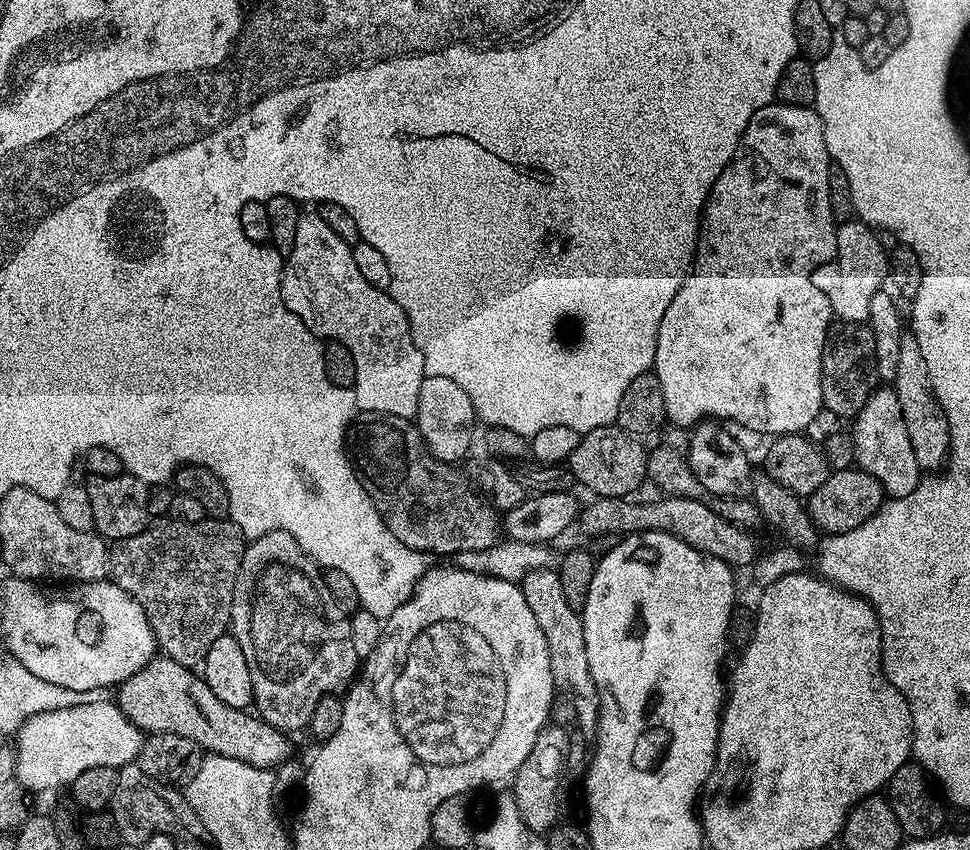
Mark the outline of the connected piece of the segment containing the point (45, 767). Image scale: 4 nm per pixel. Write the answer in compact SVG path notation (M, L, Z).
M115 702L36 713L14 735L16 776L29 793L60 788L63 784L70 786L82 770L94 770L94 766L119 770L125 764L133 763L145 739L145 733L122 714L120 705Z

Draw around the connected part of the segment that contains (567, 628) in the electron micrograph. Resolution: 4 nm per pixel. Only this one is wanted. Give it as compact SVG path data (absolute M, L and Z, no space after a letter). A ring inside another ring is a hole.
M530 570L522 578L522 587L526 594L526 602L530 606L530 611L534 614L534 619L538 621L543 634L546 637L548 649L550 650L551 673L554 676L557 691L568 697L572 702L572 707L576 712L576 724L580 732L579 737L586 741L595 741L599 732L600 717L600 692L594 686L594 680L590 677L589 662L586 657L585 632L583 617L581 613L566 602L566 594L562 594L562 582L559 571L556 570Z

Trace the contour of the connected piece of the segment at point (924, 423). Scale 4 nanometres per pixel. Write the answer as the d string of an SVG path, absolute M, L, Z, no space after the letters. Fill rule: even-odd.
M906 334L902 338L898 350L898 370L891 385L902 406L902 419L906 421L906 431L910 434L910 446L914 446L918 466L928 474L943 469L952 450L950 422L930 386L930 370L926 370L926 358L922 358L922 346L918 346L915 335Z

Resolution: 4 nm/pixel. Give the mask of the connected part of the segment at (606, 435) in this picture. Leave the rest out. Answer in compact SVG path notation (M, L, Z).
M601 426L581 435L566 467L577 485L596 492L597 497L628 498L648 480L648 452L641 441L618 426Z

